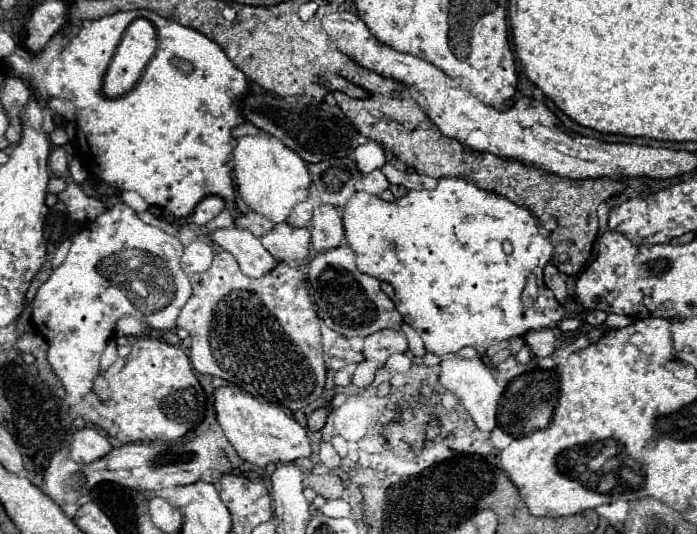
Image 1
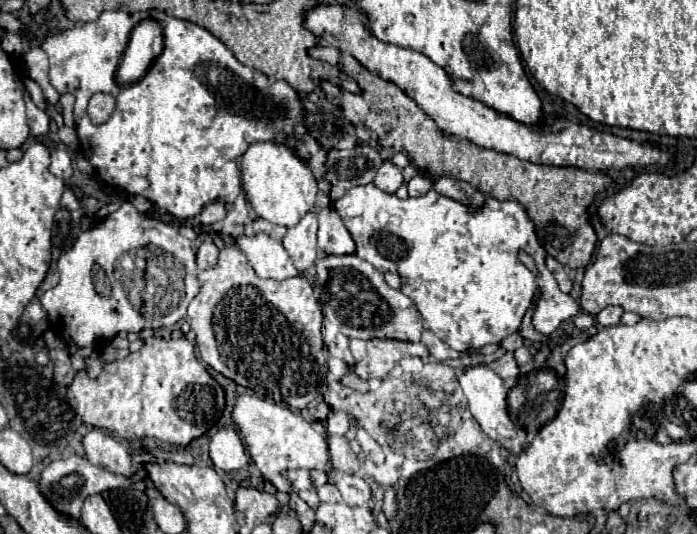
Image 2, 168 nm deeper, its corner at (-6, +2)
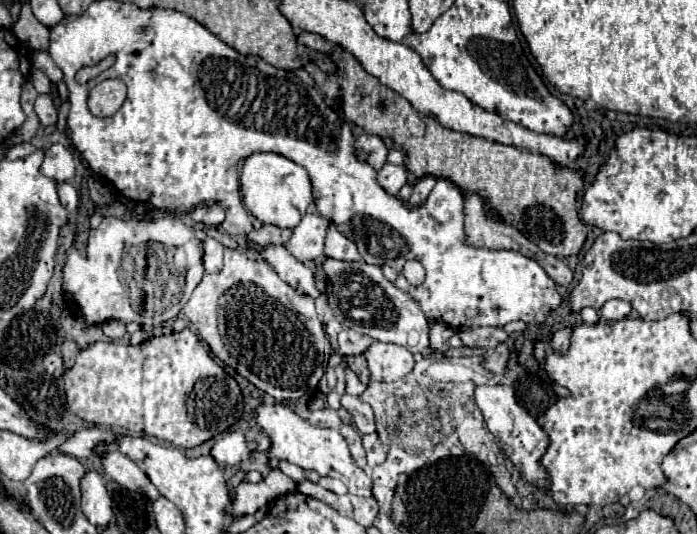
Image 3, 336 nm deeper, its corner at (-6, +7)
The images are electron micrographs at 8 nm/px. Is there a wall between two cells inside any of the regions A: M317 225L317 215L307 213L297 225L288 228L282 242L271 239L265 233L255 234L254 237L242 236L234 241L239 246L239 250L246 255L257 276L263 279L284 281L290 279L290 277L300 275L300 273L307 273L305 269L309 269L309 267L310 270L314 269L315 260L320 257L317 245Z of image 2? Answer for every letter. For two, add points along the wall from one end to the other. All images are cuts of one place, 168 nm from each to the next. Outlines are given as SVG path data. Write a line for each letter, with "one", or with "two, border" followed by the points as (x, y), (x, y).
A: two, border (282, 242), (281, 244), (290, 256), (294, 266), (301, 272)

